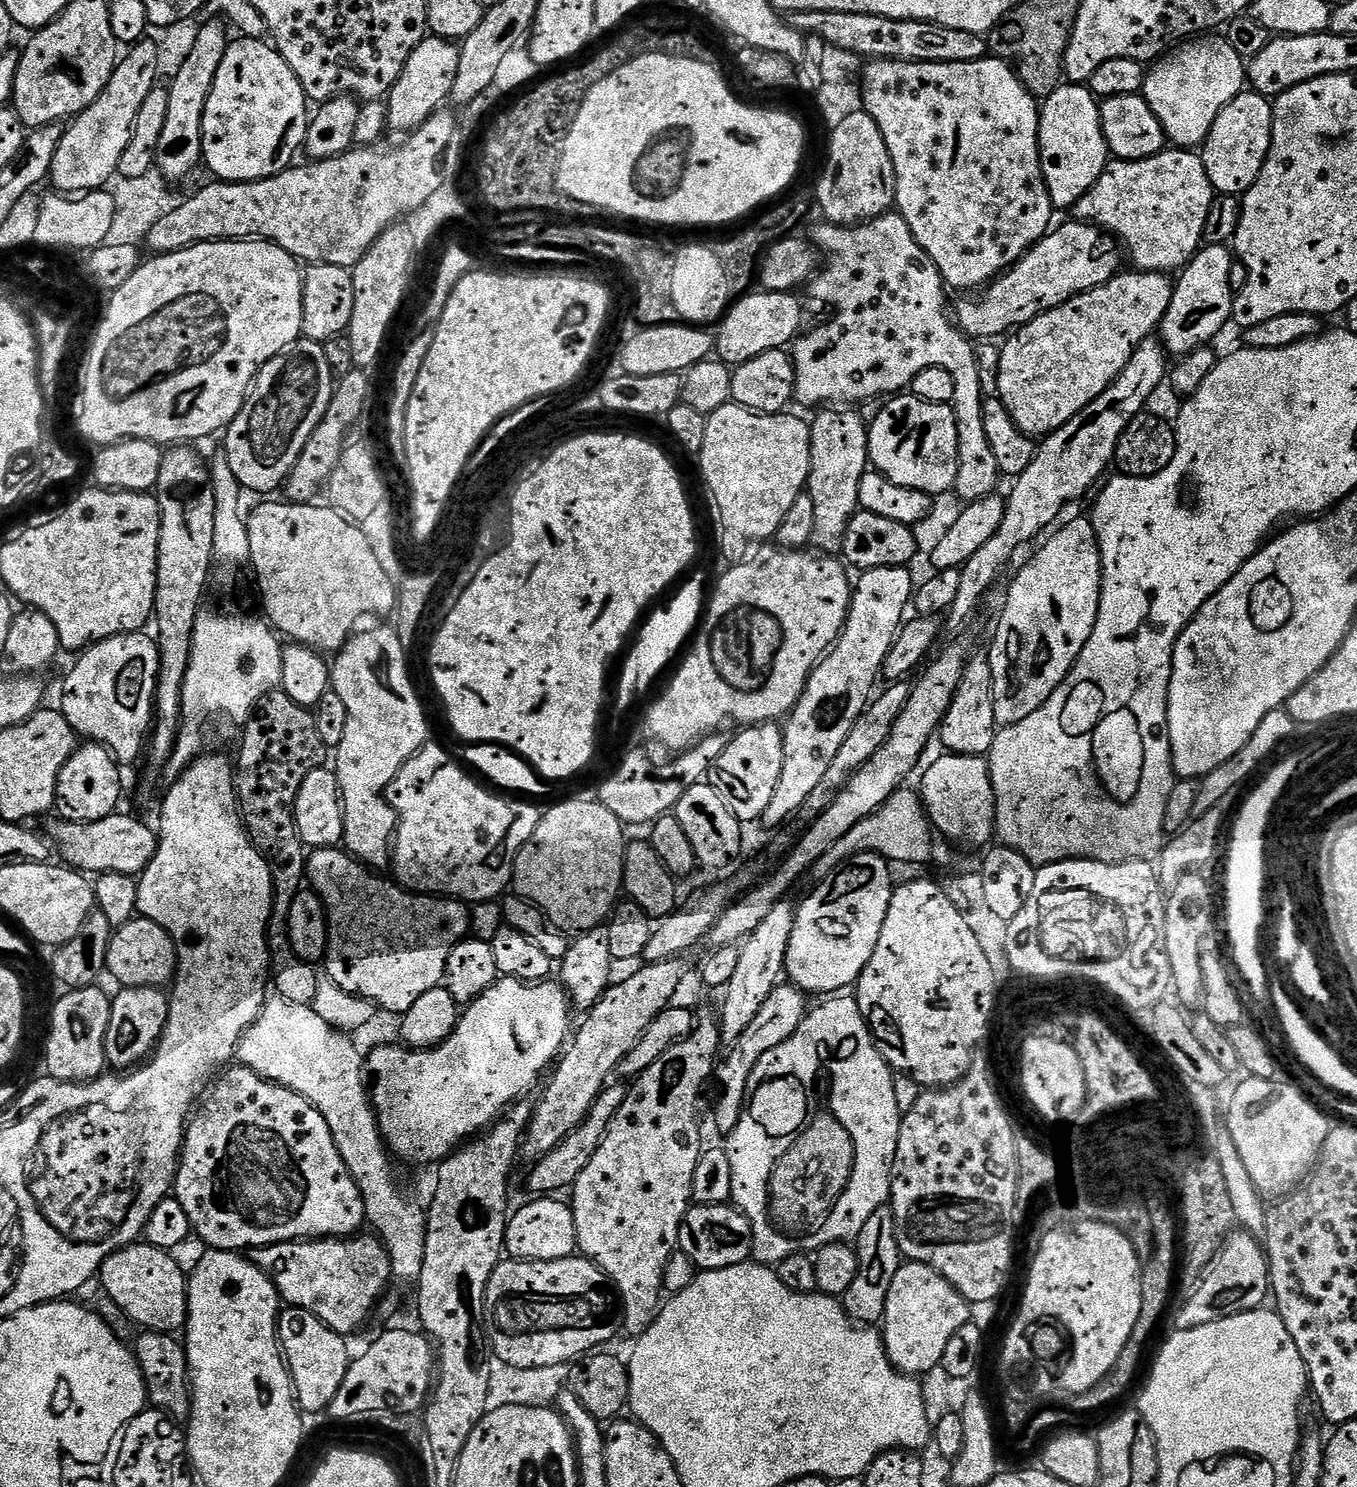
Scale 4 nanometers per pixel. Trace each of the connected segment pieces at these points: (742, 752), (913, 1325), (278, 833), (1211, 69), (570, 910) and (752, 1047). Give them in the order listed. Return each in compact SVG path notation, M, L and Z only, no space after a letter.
M776 722L754 724L740 730L729 739L726 750L721 754L710 771L710 783L722 794L726 806L742 822L759 821L764 815L774 790L778 790L778 778L782 778L784 761L784 734Z
M901 1263L898 1274L894 1274L894 1282L890 1286L890 1294L886 1294L886 1310L882 1321L884 1349L888 1352L888 1361L903 1372L905 1376L923 1377L923 1372L937 1371L940 1368L942 1354L946 1354L946 1342L958 1334L964 1324L969 1323L970 1305L953 1284L942 1274L938 1274L925 1264Z
M282 690L272 691L260 700L243 731L240 757L234 760L236 798L244 828L266 866L270 866L274 893L272 917L268 919L270 984L275 995L286 998L286 1002L294 1002L294 1006L311 1006L314 994L318 994L321 973L317 965L308 964L294 954L288 919L290 902L294 902L296 893L306 884L306 845L296 825L296 795L302 782L306 782L306 774L325 763L326 749L318 735L315 715L298 706L298 702Z
M1204 34L1181 43L1175 50L1159 57L1147 69L1142 95L1164 128L1167 139L1172 144L1176 143L1173 145L1177 149L1192 150L1203 145L1204 139L1210 134L1210 126L1214 126L1214 118L1218 118L1224 107L1239 92L1245 91L1245 88L1246 61L1240 57L1238 50L1234 50L1234 46L1230 46L1230 42L1223 35Z
M595 800L590 801L574 801L553 803L549 812L545 811L540 817L540 824L534 830L534 834L530 838L530 842L526 842L522 846L522 850L516 856L514 865L514 888L523 899L533 903L537 908L543 910L550 918L550 922L554 922L554 926L558 926L565 934L579 934L589 932L595 928L601 927L612 915L613 908L616 907L622 896L624 887L624 850L626 847L626 839L624 840L625 825L620 823L620 819L614 814L610 814L610 810L606 810L606 806L602 806Z
M781 983L780 987L762 1002L762 1010L754 1017L754 1022L746 1026L742 1038L731 1045L729 1052L719 1061L714 1073L715 1079L720 1079L720 1101L716 1104L716 1112L720 1116L728 1116L729 1125L736 1125L741 1116L746 1112L746 1097L750 1092L750 1081L753 1079L758 1062L762 1054L774 1050L774 1046L782 1046L786 1038L790 1038L798 1030L798 1026L804 1021L804 1017L810 1011L809 997L791 983Z

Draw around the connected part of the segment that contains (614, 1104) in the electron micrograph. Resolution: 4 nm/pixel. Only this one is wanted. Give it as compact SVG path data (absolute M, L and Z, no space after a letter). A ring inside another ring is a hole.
M609 1083L600 1093L596 1105L589 1112L584 1123L576 1127L553 1152L548 1152L535 1161L536 1166L528 1176L528 1188L532 1194L560 1194L563 1188L571 1189L576 1183L578 1174L582 1174L582 1170L590 1166L590 1158L594 1158L594 1154L600 1149L600 1143L608 1132L610 1122L614 1114L618 1114L626 1095L625 1085L616 1083Z

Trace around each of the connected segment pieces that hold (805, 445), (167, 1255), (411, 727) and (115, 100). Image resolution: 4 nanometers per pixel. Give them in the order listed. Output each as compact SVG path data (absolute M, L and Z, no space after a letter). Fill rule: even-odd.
M729 402L718 410L707 413L706 422L706 442L702 442L702 450L698 454L700 460L700 472L704 475L704 484L712 491L712 500L716 503L716 508L720 511L720 548L724 551L724 556L728 562L740 562L749 555L751 546L755 540L770 540L775 537L776 532L782 526L782 520L790 511L790 506L794 506L796 499L805 495L808 487L808 475L810 474L810 434L812 429L807 419L800 416L788 416L789 414L765 414L762 412L751 412L741 404Z
M137 1242L104 1260L98 1275L103 1295L112 1299L130 1319L150 1332L176 1334L188 1323L188 1281L171 1251Z
M395 627L372 628L369 632L357 631L348 643L340 649L330 664L331 691L342 698L348 711L346 735L334 749L336 764L334 771L340 783L340 796L344 799L344 839L343 847L357 860L373 870L384 870L390 864L390 853L394 848L396 835L396 811L384 795L388 784L402 770L402 766L411 756L429 743L428 720L424 717L424 704L412 685L412 676L408 673L406 650L399 641Z
M141 42L131 45L128 52L119 57L116 62L116 69L110 78L110 82L102 90L102 94L88 107L81 112L65 127L62 142L58 142L58 150L52 159L52 174L50 184L53 184L55 191L60 194L83 194L94 192L105 187L108 179L111 181L117 175L116 167L118 158L122 158L122 150L130 142L130 134L134 126L134 118L138 118L138 109L142 107L142 102L146 94L150 94L152 88L157 87L156 75L160 72L160 48L156 44Z

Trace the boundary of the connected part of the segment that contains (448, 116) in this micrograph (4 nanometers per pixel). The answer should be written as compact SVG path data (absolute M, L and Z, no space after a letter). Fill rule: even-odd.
M443 108L436 111L422 124L411 133L404 144L388 145L388 142L381 142L368 148L355 147L341 156L335 156L329 160L313 160L304 162L304 165L287 168L286 171L280 172L277 176L271 176L265 180L252 180L249 184L229 184L227 182L211 182L205 188L200 188L193 194L189 200L177 203L170 210L170 214L165 214L163 218L155 224L150 230L146 241L146 248L152 254L167 254L169 252L180 252L183 248L193 248L195 244L211 244L214 240L269 240L276 244L282 250L286 250L291 256L295 256L301 262L313 264L329 264L330 266L342 266L346 269L353 269L362 257L371 248L373 242L387 229L387 227L397 223L400 219L408 218L411 214L415 215L423 208L430 197L436 194L438 190L445 187L446 178L443 174L443 159L446 150L454 136L456 130L457 115L449 111L451 109Z

